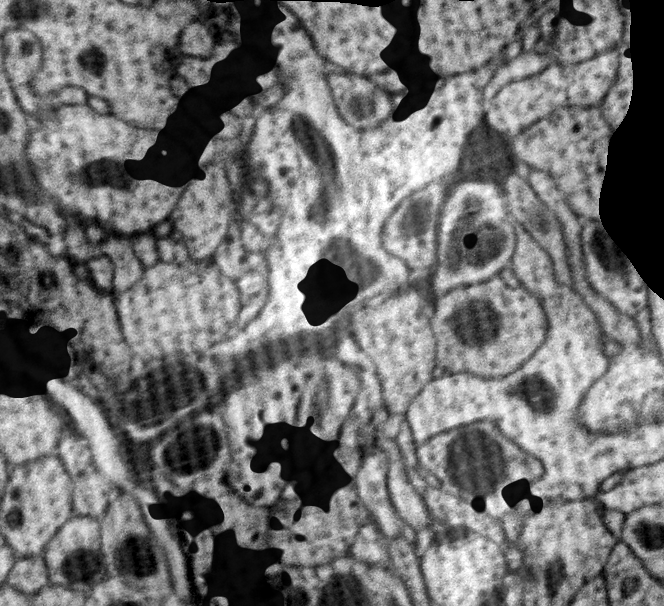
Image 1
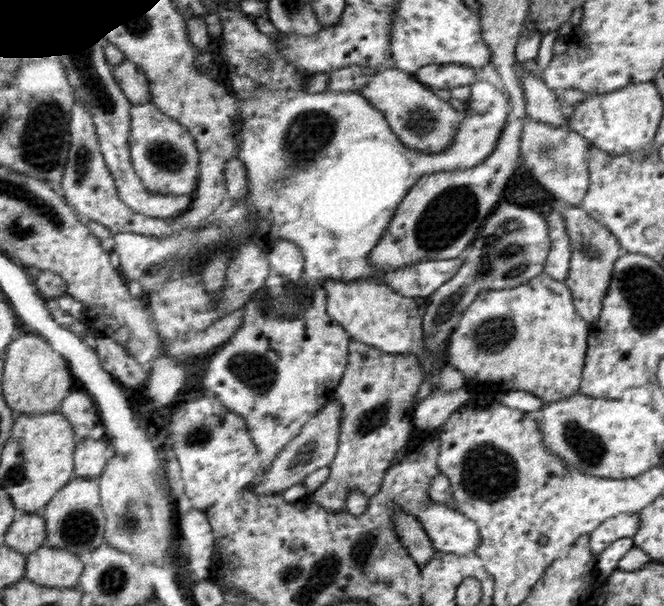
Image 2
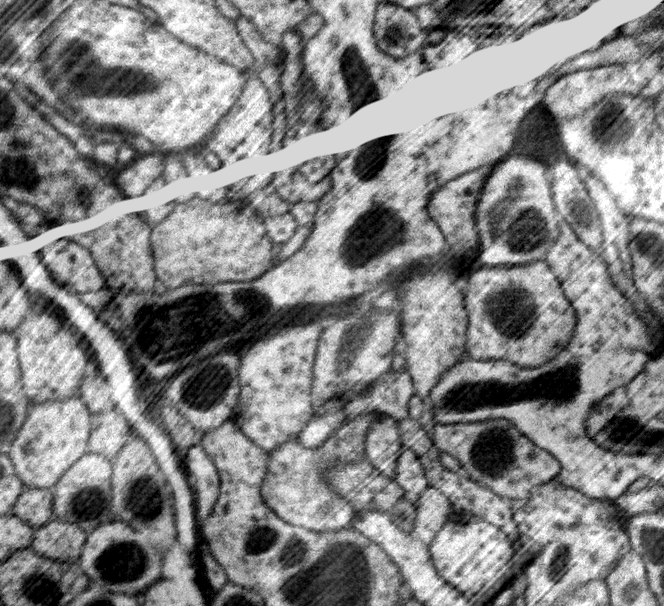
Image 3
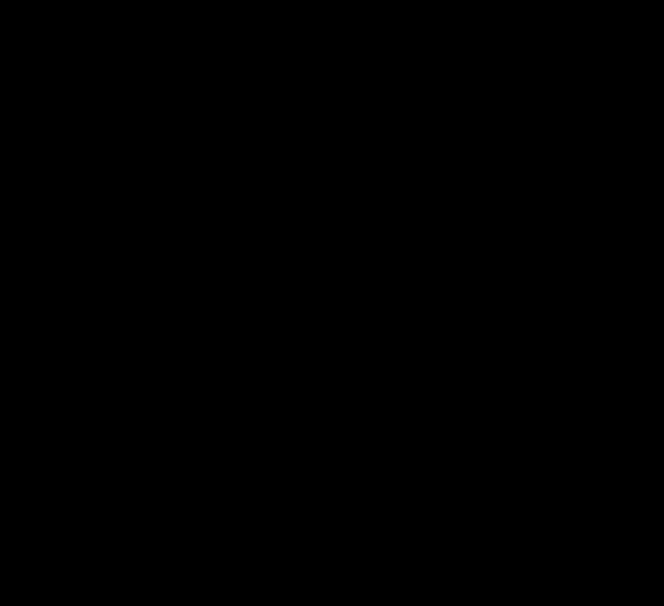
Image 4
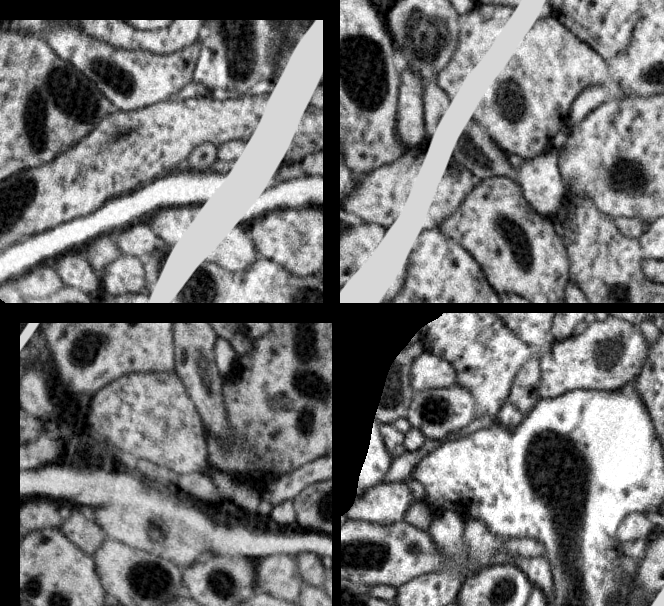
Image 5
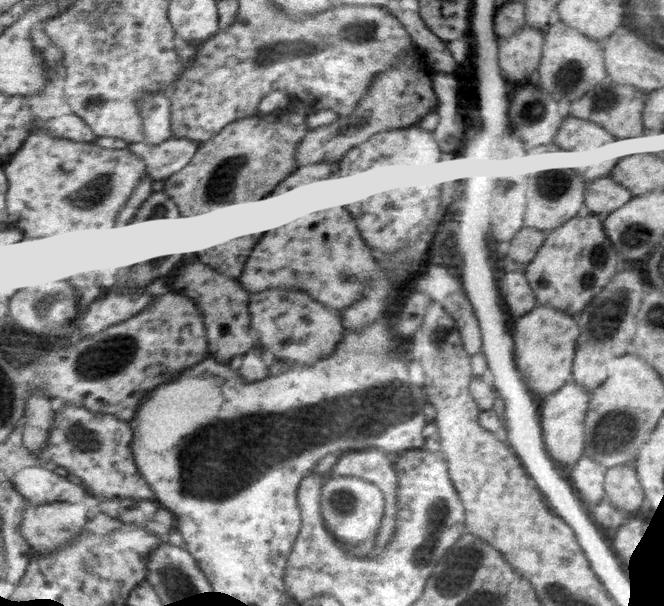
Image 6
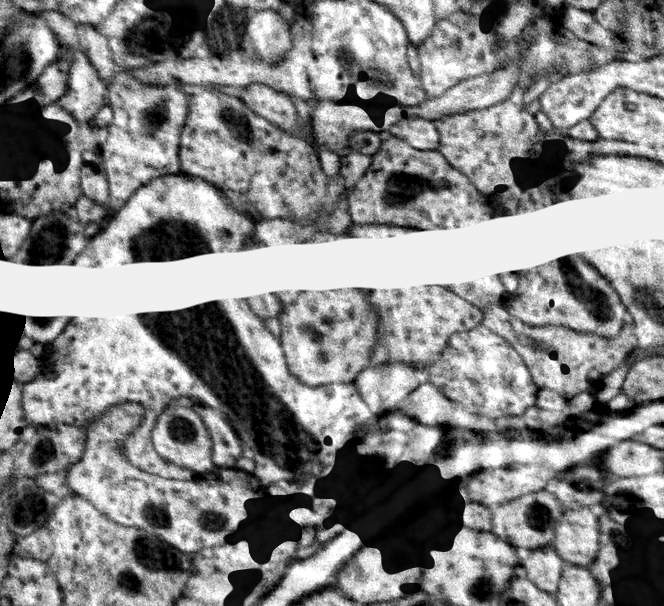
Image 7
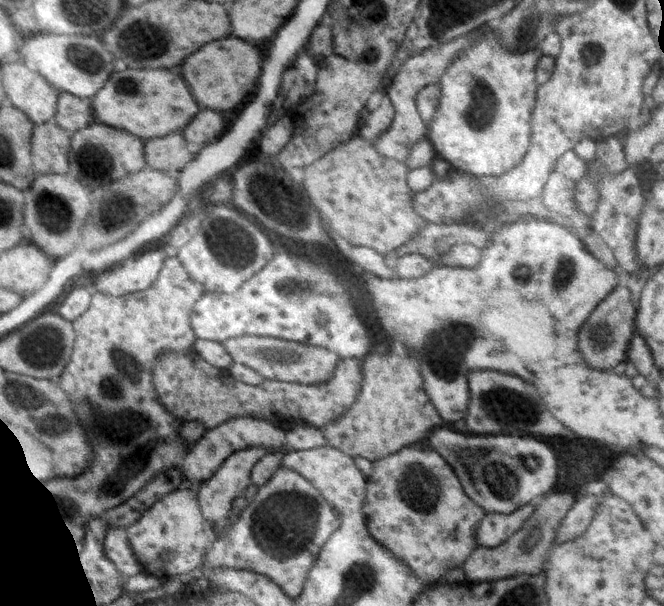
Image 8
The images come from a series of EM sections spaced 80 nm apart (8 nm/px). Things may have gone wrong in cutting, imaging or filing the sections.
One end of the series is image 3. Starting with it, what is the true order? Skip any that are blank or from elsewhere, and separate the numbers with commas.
3, 1, 8, 2, 5, 6, 7

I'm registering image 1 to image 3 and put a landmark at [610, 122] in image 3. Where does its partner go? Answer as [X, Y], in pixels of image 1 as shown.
[554, 126]

